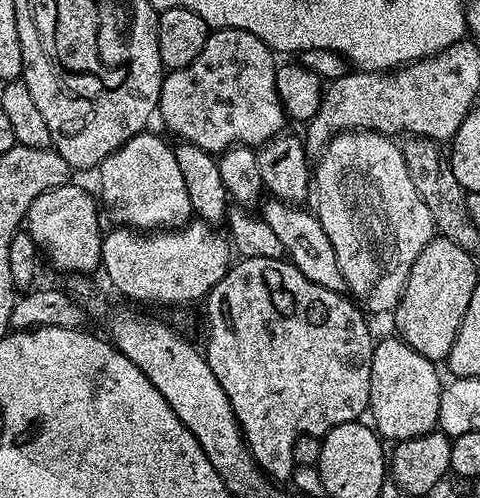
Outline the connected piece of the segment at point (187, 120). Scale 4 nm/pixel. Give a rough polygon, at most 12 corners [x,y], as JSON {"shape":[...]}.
{"shape":[[208,32],[158,116],[212,155],[284,132],[276,54]]}

